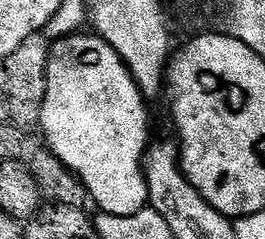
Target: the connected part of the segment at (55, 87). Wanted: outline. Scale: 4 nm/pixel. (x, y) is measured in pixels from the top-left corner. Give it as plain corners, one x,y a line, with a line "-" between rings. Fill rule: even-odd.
95,33
84,34
65,35
48,48
48,84
39,130
48,148
86,185
89,200
97,203
103,214
130,217
149,206
148,186
144,180
142,147
136,143
120,143
120,135
147,133
146,97
112,46

